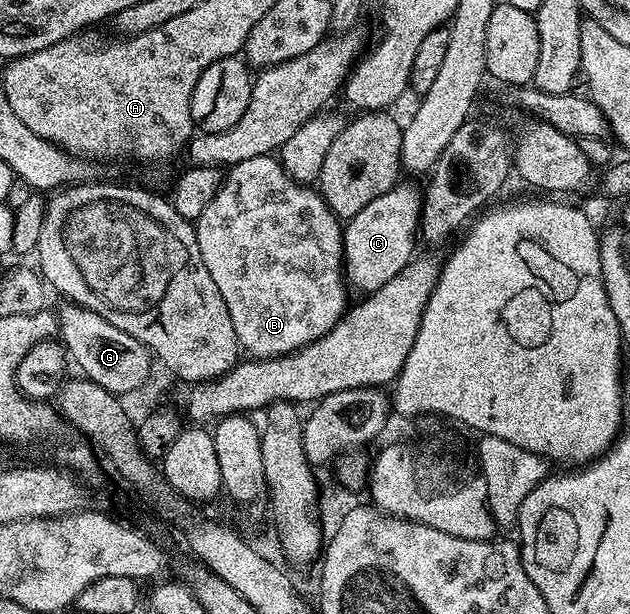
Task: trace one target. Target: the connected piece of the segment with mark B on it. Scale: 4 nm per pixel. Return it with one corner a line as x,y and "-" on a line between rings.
265,154
264,156
252,156
252,160
244,160
229,167
225,171
222,187
216,192
216,196
200,212
196,220
194,231
200,244
200,256
212,272
212,280
216,280
216,288
220,288
220,296
224,296
224,304
228,304
228,316
232,316
232,328
236,328
238,345
243,351
246,350
251,359
280,358
284,354
291,354
302,346
307,346
310,342
315,342
320,336
324,336
337,323
342,321
343,314
348,309
346,302
346,290
348,283
344,277
344,263
342,260
342,231
343,223
328,208
328,204
322,199
322,195
317,189
309,185
302,185
295,182
287,174
282,163
277,157

